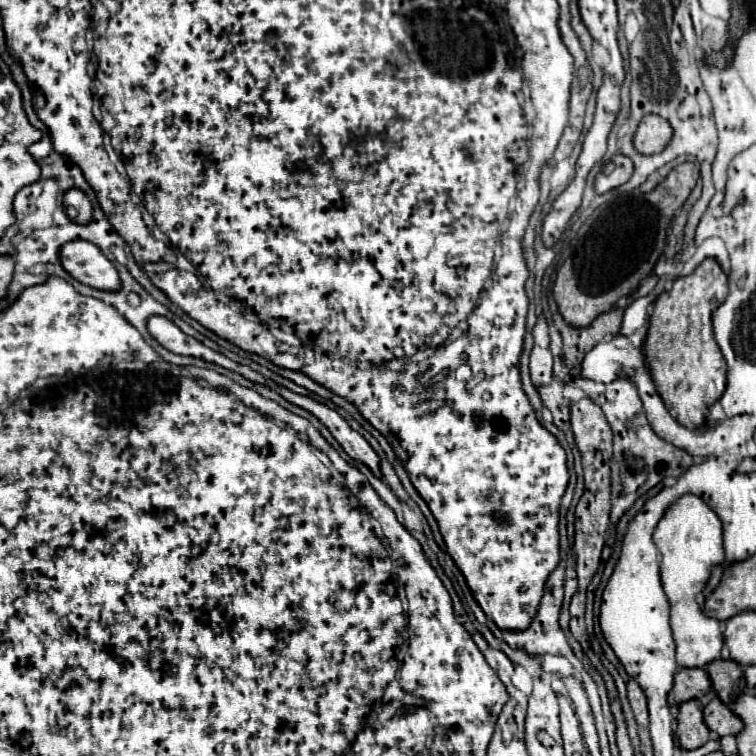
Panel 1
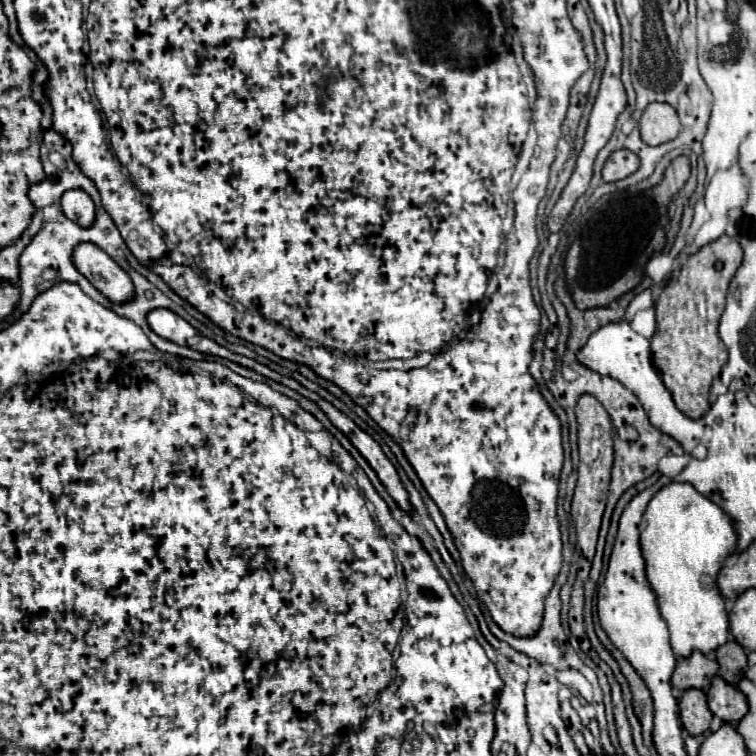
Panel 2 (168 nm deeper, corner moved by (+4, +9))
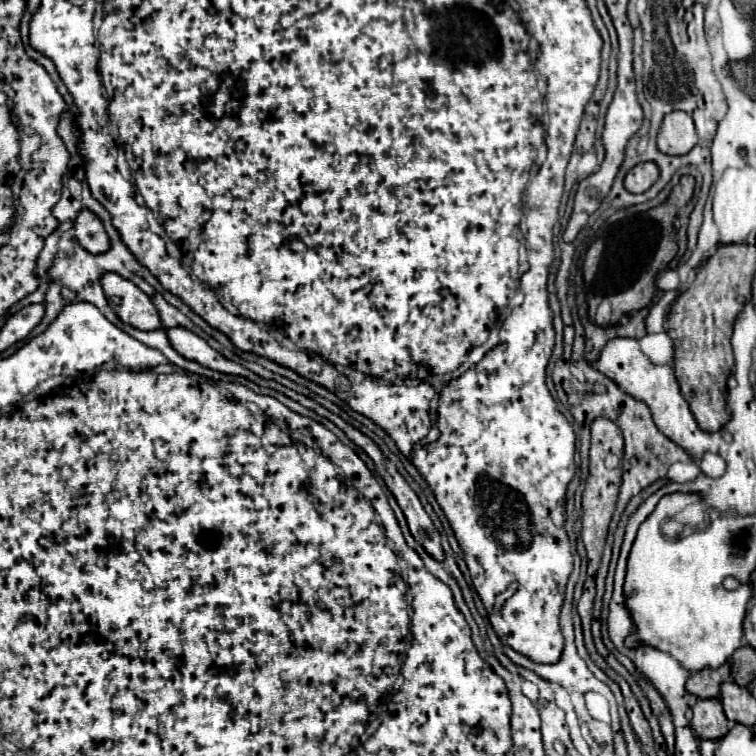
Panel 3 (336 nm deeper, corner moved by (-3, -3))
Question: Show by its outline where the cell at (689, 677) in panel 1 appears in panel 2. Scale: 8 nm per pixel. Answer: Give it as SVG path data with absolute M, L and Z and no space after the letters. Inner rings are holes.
M693 652L689 658L681 658L677 662L671 684L679 690L689 690L689 688L703 690L711 684L717 670L719 670L719 664L715 658L709 658L701 652Z

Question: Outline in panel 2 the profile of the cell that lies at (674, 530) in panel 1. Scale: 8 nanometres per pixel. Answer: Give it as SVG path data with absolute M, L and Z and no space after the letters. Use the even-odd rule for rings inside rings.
M671 482L659 490L645 510L647 526L639 536L645 560L647 582L657 598L661 618L669 628L669 642L677 658L687 658L693 650L715 652L729 636L725 598L717 588L705 590L699 582L703 574L717 576L725 558L737 546L735 522L711 500L699 496L691 484Z

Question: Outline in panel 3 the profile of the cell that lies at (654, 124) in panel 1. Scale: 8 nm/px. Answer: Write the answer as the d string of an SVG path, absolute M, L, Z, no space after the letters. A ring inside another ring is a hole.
M670 112L664 116L656 144L664 154L686 154L698 142L694 122L686 112Z

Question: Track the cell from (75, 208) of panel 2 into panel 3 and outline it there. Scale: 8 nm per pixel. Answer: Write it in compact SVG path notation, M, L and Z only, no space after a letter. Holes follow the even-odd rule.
M86 208L82 212L78 212L78 216L74 220L74 236L80 242L80 246L92 254L102 254L110 246L108 234L106 234L100 218Z

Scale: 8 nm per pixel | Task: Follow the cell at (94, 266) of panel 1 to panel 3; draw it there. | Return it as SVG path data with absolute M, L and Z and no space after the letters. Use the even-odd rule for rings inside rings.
M114 272L102 274L100 284L110 308L118 314L124 324L130 324L138 330L160 328L160 318L152 300L136 284Z

